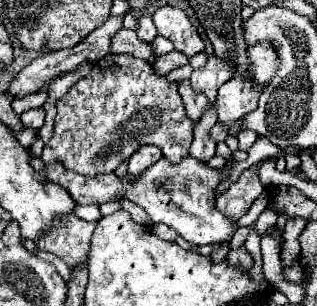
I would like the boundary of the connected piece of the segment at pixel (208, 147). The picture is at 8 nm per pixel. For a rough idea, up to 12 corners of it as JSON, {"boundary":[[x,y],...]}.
{"boundary":[[210,106],[194,128],[192,158],[208,162],[216,154],[217,143],[208,138],[216,124]]}

